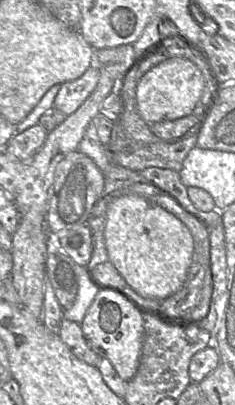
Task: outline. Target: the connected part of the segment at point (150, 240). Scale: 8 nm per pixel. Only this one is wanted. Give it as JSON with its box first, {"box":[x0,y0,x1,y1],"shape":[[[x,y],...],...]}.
{"box":[104,195,193,299],"shape":[[[137,195],[114,198],[107,205],[104,240],[109,261],[139,295],[165,299],[184,284],[192,262],[193,237],[170,212]]]}

